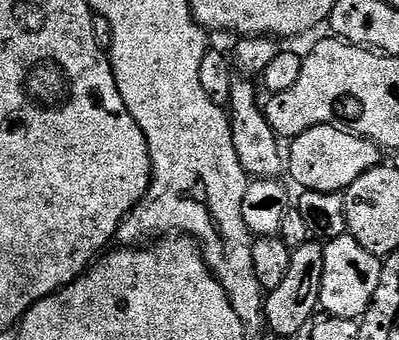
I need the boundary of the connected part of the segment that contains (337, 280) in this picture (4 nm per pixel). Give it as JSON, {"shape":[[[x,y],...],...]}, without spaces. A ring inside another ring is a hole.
{"shape":[[[351,235],[326,241],[319,308],[328,317],[358,321],[369,310],[373,294],[377,294],[382,273],[383,260],[369,254],[369,250],[365,250],[365,246],[361,246],[361,242],[354,240]]]}

